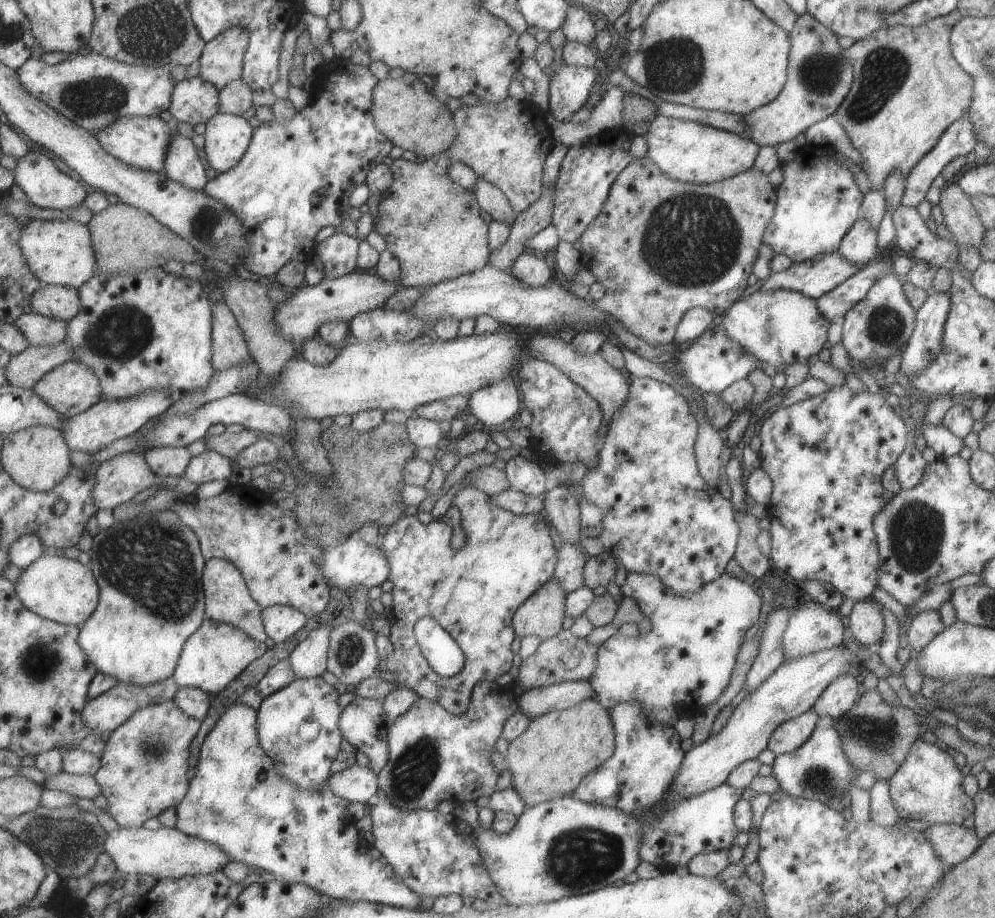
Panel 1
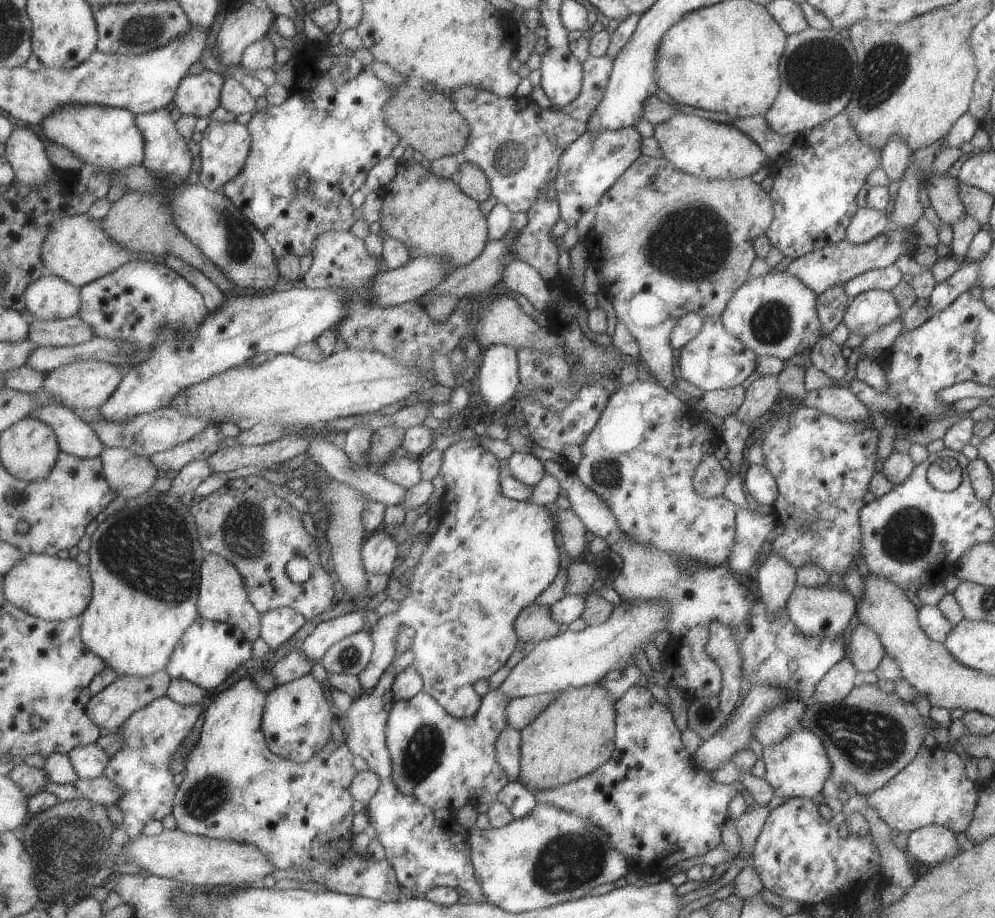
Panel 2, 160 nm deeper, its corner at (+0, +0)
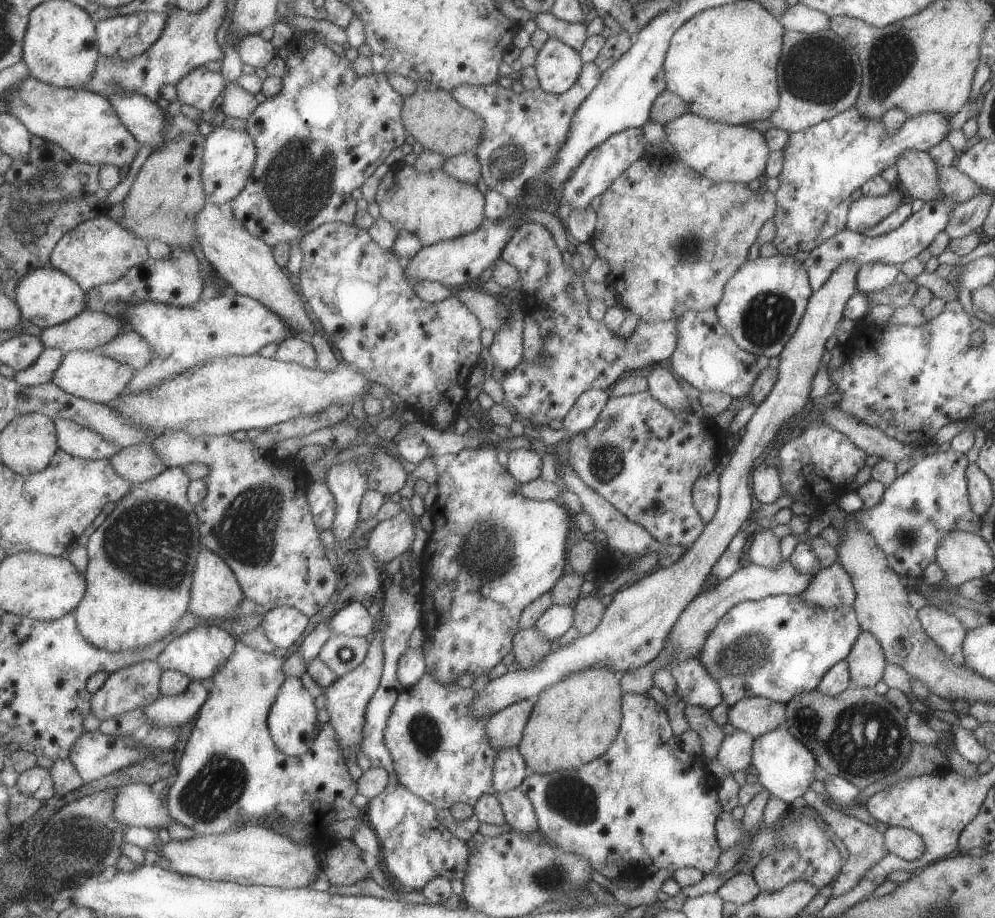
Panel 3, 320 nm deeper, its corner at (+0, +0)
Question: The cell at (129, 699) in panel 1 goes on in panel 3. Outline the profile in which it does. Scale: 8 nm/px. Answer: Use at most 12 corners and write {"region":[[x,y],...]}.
{"region":[[158,661],[111,673],[93,695],[102,723],[161,697]]}

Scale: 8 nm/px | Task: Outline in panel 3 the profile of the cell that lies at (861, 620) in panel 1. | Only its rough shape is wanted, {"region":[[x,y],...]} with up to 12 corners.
{"region":[[861,631],[845,658],[852,686],[872,688],[886,662]]}

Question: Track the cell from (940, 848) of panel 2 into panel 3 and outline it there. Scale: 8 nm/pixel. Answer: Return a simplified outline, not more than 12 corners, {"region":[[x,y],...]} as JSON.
{"region":[[888,827],[882,834],[887,853],[917,860],[925,844],[915,832]]}

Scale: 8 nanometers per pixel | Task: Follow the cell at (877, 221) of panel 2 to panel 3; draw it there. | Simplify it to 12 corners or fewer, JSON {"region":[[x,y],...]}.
{"region":[[902,189],[851,202],[846,229],[863,235],[905,201]]}

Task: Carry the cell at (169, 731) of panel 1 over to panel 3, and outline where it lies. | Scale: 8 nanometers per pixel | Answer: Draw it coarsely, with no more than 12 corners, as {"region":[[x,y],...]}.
{"region":[[192,680],[181,696],[161,697],[145,708],[151,722],[183,728],[210,698]]}

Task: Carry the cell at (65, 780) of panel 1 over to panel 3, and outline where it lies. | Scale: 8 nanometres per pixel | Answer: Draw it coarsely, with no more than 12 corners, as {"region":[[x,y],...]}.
{"region":[[144,783],[116,788],[125,825],[167,828],[170,809]]}

